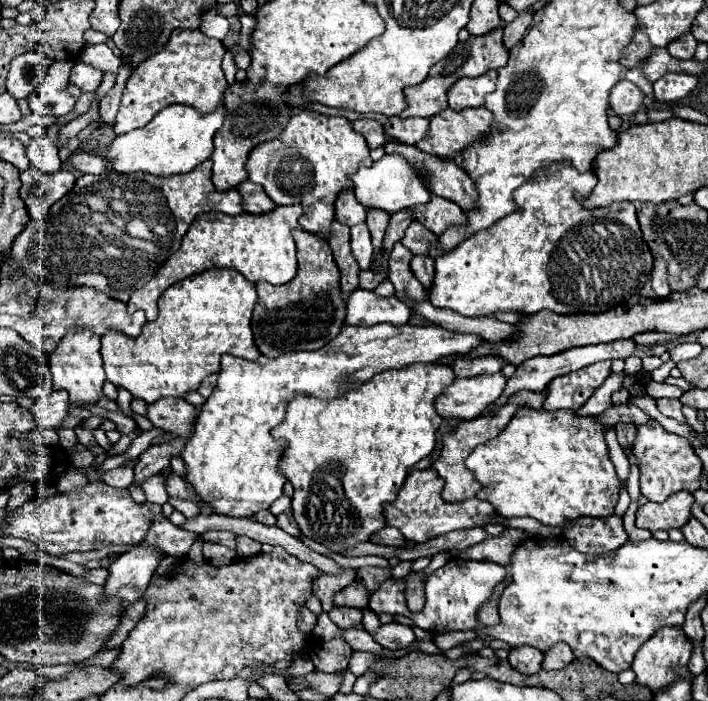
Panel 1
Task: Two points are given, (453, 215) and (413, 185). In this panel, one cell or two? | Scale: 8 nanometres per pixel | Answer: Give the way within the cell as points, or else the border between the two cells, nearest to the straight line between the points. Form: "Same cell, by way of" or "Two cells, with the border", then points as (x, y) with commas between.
Two cells, with the border (409, 210), (409, 208), (412, 208), (416, 205), (427, 205), (427, 202), (431, 200), (432, 195)

